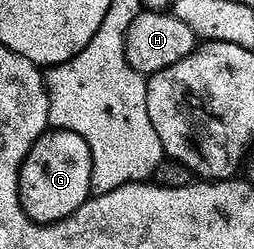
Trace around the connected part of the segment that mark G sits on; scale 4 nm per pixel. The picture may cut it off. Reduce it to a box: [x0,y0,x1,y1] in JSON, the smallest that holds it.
[20,129,93,226]

